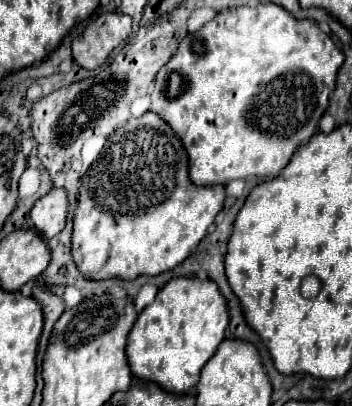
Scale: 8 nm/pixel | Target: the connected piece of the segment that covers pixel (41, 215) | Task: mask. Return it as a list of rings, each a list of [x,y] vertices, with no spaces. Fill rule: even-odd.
[[[52,188],[46,196],[36,200],[30,218],[34,222],[34,228],[42,232],[44,238],[56,236],[64,224],[68,214],[68,194],[64,188]]]

